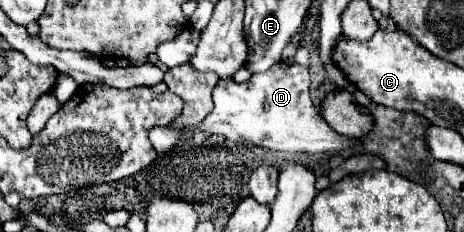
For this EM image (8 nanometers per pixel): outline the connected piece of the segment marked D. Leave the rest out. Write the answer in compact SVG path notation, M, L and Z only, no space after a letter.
M278 62L268 72L258 72L252 74L252 78L244 84L238 84L234 80L220 80L220 84L214 90L214 110L212 114L198 126L196 132L204 130L210 134L222 134L234 142L242 144L254 144L254 146L264 146L270 150L278 152L306 152L306 154L338 154L344 150L354 150L360 140L342 136L334 132L320 114L316 114L314 104L308 94L310 88L310 74L306 68L298 64L288 64L288 62Z

